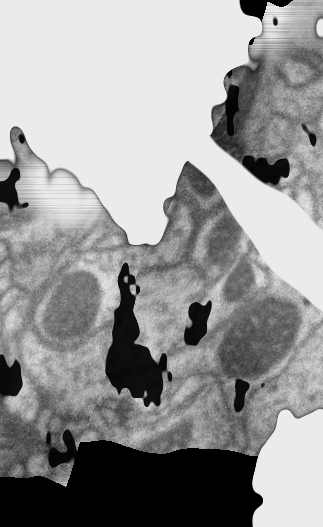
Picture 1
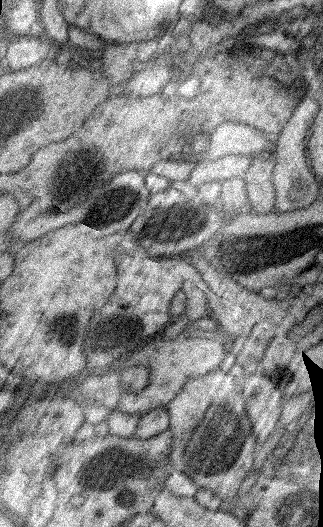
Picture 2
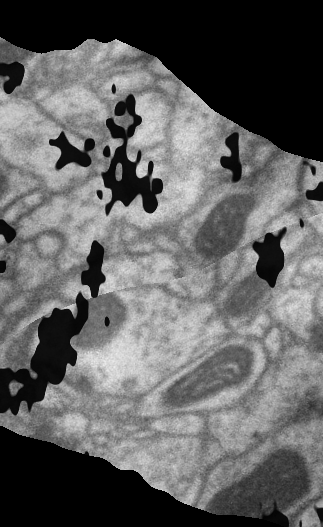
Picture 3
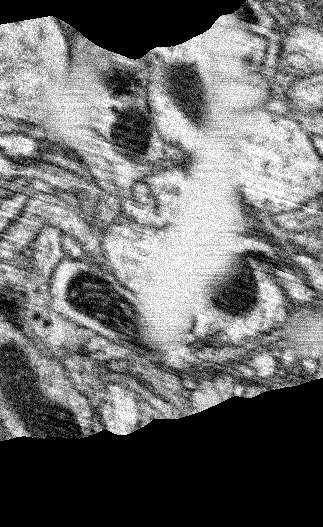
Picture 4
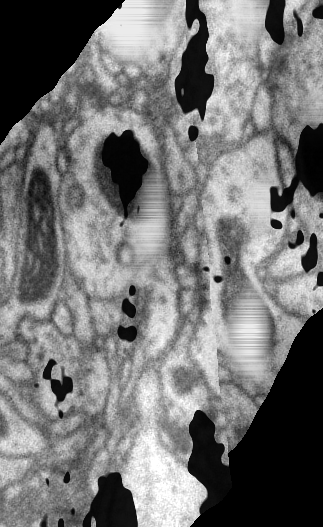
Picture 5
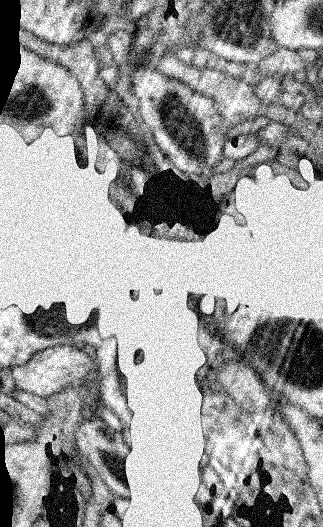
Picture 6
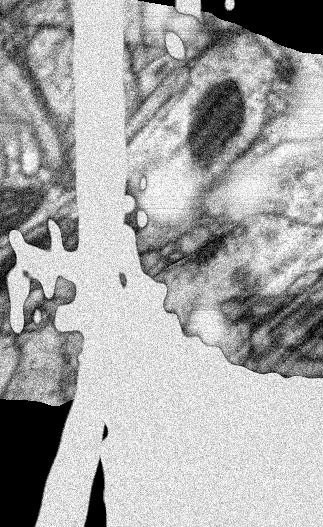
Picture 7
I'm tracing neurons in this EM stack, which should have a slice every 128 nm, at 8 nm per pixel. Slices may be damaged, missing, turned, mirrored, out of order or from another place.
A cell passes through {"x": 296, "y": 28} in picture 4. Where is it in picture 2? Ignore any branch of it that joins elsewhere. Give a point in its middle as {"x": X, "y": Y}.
{"x": 262, "y": 401}

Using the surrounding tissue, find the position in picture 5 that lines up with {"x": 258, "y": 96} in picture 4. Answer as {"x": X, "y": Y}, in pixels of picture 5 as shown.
{"x": 285, "y": 255}

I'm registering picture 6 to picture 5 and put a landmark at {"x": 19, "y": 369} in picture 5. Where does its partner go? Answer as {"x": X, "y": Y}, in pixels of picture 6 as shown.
{"x": 227, "y": 84}

